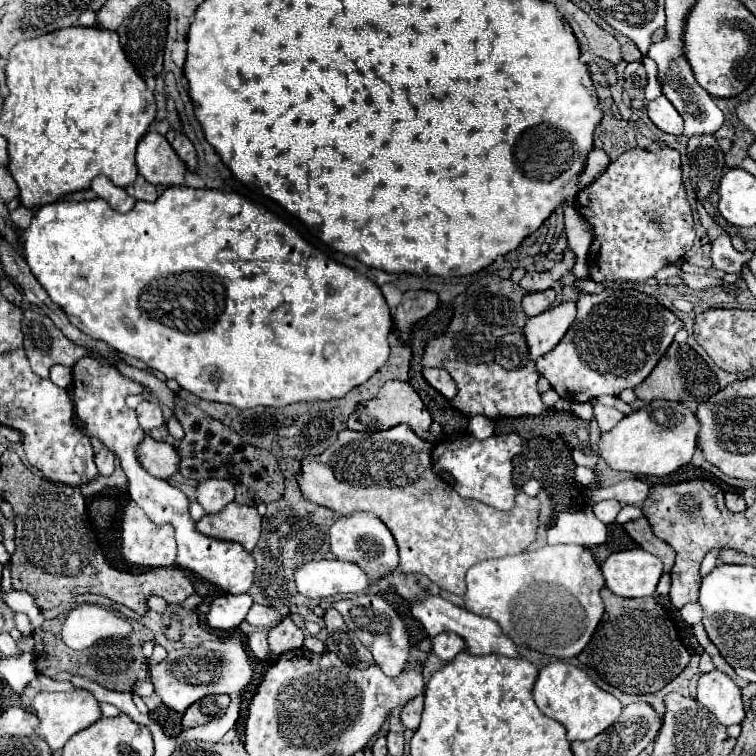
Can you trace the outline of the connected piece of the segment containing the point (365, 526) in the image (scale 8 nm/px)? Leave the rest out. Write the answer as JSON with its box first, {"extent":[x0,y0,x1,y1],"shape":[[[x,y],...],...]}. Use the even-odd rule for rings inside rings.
{"extent":[328,511,398,585],"shape":[[[358,511],[352,515],[344,515],[330,527],[328,533],[330,533],[330,551],[334,553],[334,557],[340,561],[360,565],[360,569],[366,571],[366,575],[370,577],[370,585],[376,585],[384,575],[392,573],[398,567],[396,541],[390,529],[372,513]]]}

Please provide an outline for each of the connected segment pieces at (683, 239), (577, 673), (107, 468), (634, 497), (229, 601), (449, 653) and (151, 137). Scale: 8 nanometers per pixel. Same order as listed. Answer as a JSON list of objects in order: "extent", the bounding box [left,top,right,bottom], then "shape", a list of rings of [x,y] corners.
[{"extent":[576,147,696,281],"shape":[[[634,147],[622,153],[608,169],[576,197],[576,209],[594,229],[588,267],[594,281],[646,281],[664,265],[690,251],[696,231],[682,185],[680,153],[672,147],[646,151]]]},{"extent":[534,663,622,741],"shape":[[[548,663],[540,669],[538,679],[534,683],[534,701],[538,709],[560,721],[566,727],[568,741],[586,741],[614,725],[620,717],[622,703],[608,691],[600,689],[586,671],[570,665],[570,663]]]},{"extent":[96,449,114,475],"shape":[[[102,449],[96,455],[96,467],[98,467],[100,475],[112,475],[112,471],[114,471],[114,453],[108,451],[108,449]]]},{"extent":[590,479,648,505],"shape":[[[624,479],[612,487],[596,487],[590,495],[592,505],[602,499],[616,499],[622,505],[642,505],[648,497],[648,485],[642,479]]]},{"extent":[208,593,252,629],"shape":[[[248,593],[218,597],[208,613],[208,625],[214,629],[236,629],[252,607],[252,597]]]},{"extent":[432,633,466,661],"shape":[[[442,633],[438,637],[432,637],[432,653],[442,661],[452,661],[464,649],[466,643],[456,633]]]},{"extent":[136,131,188,185],"shape":[[[148,131],[136,147],[138,173],[152,185],[184,185],[188,167],[182,165],[166,137],[156,131]]]}]

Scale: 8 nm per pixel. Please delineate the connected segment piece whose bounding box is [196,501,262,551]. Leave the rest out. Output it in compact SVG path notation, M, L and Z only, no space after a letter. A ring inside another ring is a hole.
M232 501L222 509L222 513L206 513L196 523L196 529L210 537L236 541L246 551L252 551L260 539L260 521L256 507Z

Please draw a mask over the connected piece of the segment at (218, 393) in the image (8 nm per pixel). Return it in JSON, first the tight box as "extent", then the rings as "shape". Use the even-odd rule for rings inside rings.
{"extent":[20,187,392,409],"shape":[[[168,187],[154,203],[138,201],[134,209],[126,215],[110,209],[110,205],[106,205],[106,201],[102,199],[58,201],[42,205],[36,211],[30,227],[20,233],[20,245],[24,247],[24,257],[32,273],[48,291],[50,299],[64,309],[72,325],[76,325],[80,331],[94,339],[106,341],[110,347],[126,357],[142,359],[150,367],[162,371],[168,379],[176,379],[182,389],[206,401],[228,403],[238,409],[248,409],[252,405],[286,407],[298,401],[340,399],[350,389],[362,385],[366,379],[378,373],[390,357],[388,335],[392,329],[392,315],[380,287],[368,277],[354,273],[354,269],[328,259],[320,249],[300,237],[288,223],[238,193],[194,187]],[[330,343],[334,345],[334,351],[328,347]]]}

